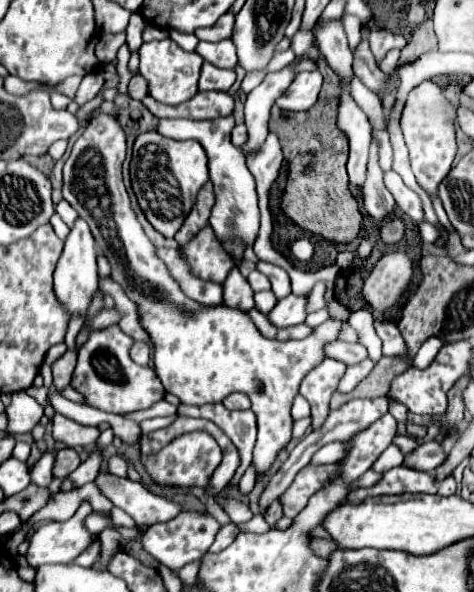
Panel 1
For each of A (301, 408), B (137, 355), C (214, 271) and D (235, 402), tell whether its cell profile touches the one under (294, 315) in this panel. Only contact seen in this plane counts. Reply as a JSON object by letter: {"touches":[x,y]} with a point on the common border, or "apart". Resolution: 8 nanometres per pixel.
{"A":"apart","B":"apart","C":"apart","D":"apart"}

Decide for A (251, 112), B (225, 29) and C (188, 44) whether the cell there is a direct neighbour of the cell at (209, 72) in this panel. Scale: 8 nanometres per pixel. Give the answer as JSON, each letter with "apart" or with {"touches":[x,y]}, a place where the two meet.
{"A":"apart","B":"apart","C":"apart"}

